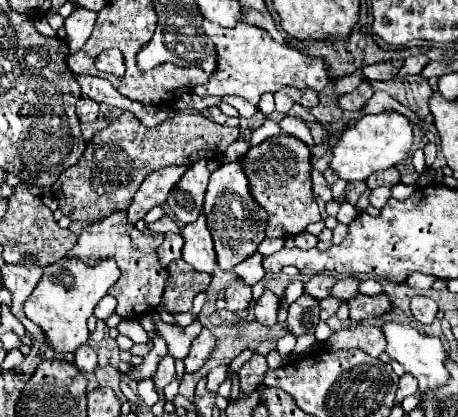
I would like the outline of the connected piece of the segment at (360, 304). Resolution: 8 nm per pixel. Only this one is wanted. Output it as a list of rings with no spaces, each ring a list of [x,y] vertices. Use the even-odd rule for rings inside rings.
[[[358,294],[356,298],[352,298],[348,302],[348,306],[350,306],[350,320],[362,322],[366,318],[376,318],[376,316],[388,314],[392,310],[392,300],[386,294],[380,294],[380,296]]]

